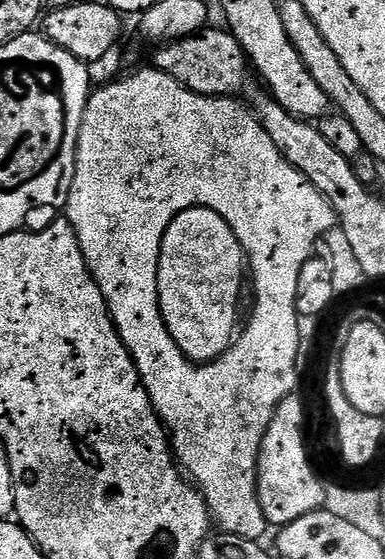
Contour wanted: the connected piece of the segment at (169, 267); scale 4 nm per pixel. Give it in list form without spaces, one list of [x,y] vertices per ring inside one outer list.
[[[184,210],[165,231],[157,271],[161,315],[177,347],[192,363],[216,360],[233,343],[245,275],[245,251],[231,226],[215,210]]]

